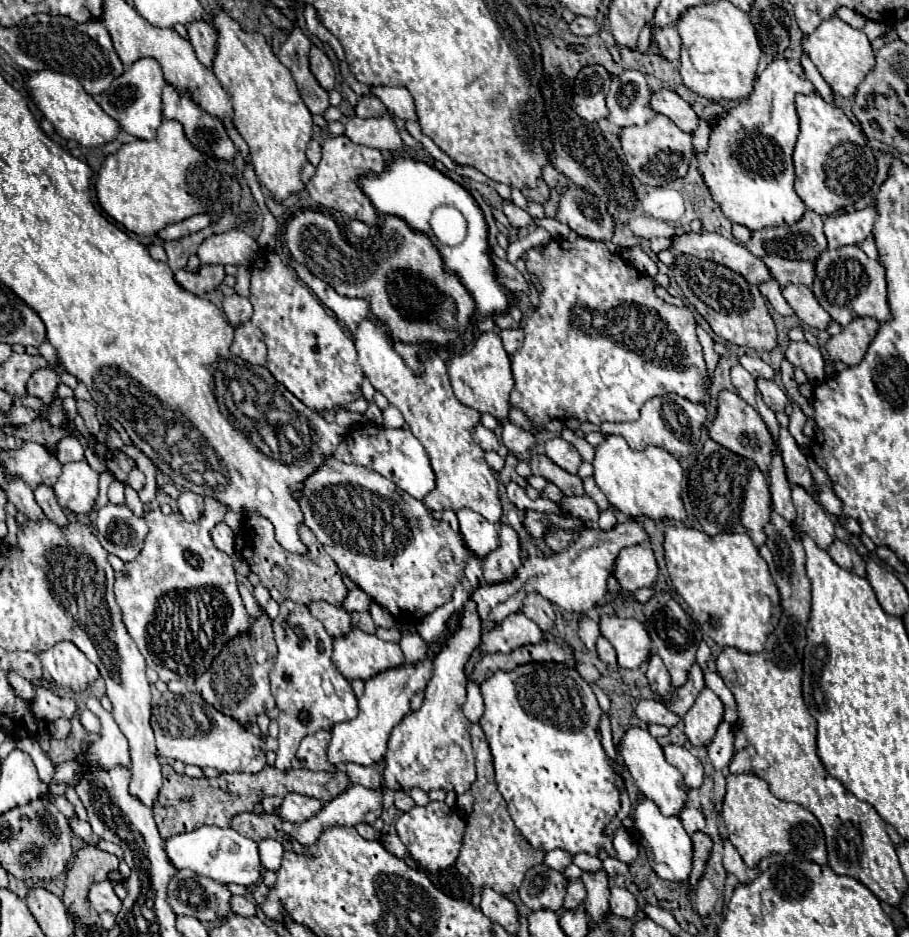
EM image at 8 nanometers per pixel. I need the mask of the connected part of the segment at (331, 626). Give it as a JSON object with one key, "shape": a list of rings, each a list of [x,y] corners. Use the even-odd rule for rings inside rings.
{"shape":[[[311,602],[309,610],[333,638],[339,638],[351,632],[351,616],[343,608],[329,606],[327,602]]]}

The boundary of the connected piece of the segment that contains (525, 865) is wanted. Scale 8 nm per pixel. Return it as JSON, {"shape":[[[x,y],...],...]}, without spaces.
{"shape":[[[479,724],[471,726],[471,740],[477,756],[477,780],[471,784],[471,794],[475,798],[473,812],[467,818],[467,828],[463,836],[463,846],[457,858],[457,870],[473,884],[473,888],[493,888],[497,894],[513,894],[519,890],[523,876],[529,868],[543,862],[543,852],[535,850],[525,838],[521,838],[519,830],[513,826],[509,818],[505,800],[495,784],[493,774],[493,756],[489,750],[489,742]]]}

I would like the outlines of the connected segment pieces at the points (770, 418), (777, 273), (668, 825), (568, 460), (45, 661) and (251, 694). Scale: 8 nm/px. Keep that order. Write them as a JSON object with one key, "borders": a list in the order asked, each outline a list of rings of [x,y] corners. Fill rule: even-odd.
{"borders":[[[[757,392],[755,394],[755,400],[757,400],[757,412],[763,416],[763,420],[765,420],[765,424],[769,426],[769,430],[771,430],[771,434],[775,436],[775,440],[777,440],[777,434],[779,434],[779,424],[777,424],[777,420],[775,420],[775,412],[763,402],[763,398],[761,398],[761,394]]],[[[765,256],[765,264],[769,270],[773,270],[775,280],[779,282],[781,288],[787,284],[805,284],[813,286],[815,278],[815,262],[805,262],[805,260],[789,260],[789,258],[777,258],[777,256]]],[[[643,798],[635,810],[635,834],[639,838],[639,844],[645,848],[647,858],[651,862],[651,868],[657,872],[659,878],[669,882],[687,882],[691,874],[691,862],[693,862],[693,850],[691,850],[691,838],[685,832],[679,818],[667,818],[659,812],[659,808]]],[[[555,436],[555,438],[549,438],[545,442],[545,450],[547,450],[547,456],[557,464],[561,466],[563,470],[571,472],[571,474],[577,474],[577,468],[579,464],[583,462],[577,448],[573,444],[569,444],[567,440],[563,440],[561,436]]],[[[59,642],[39,657],[44,678],[73,692],[89,690],[91,682],[99,676],[97,666],[73,642]]],[[[263,614],[259,620],[251,622],[251,632],[241,638],[227,642],[225,650],[213,660],[211,668],[195,680],[195,692],[221,714],[237,720],[241,726],[251,728],[259,714],[275,708],[275,698],[269,690],[269,672],[277,656],[277,646],[273,640],[271,620]]]]}

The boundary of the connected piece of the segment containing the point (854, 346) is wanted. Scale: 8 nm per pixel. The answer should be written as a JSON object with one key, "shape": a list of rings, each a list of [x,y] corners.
{"shape":[[[855,318],[849,326],[843,328],[841,334],[831,336],[827,342],[827,352],[833,360],[831,363],[841,360],[849,366],[855,366],[863,360],[871,340],[875,338],[879,330],[879,322],[873,318]]]}

